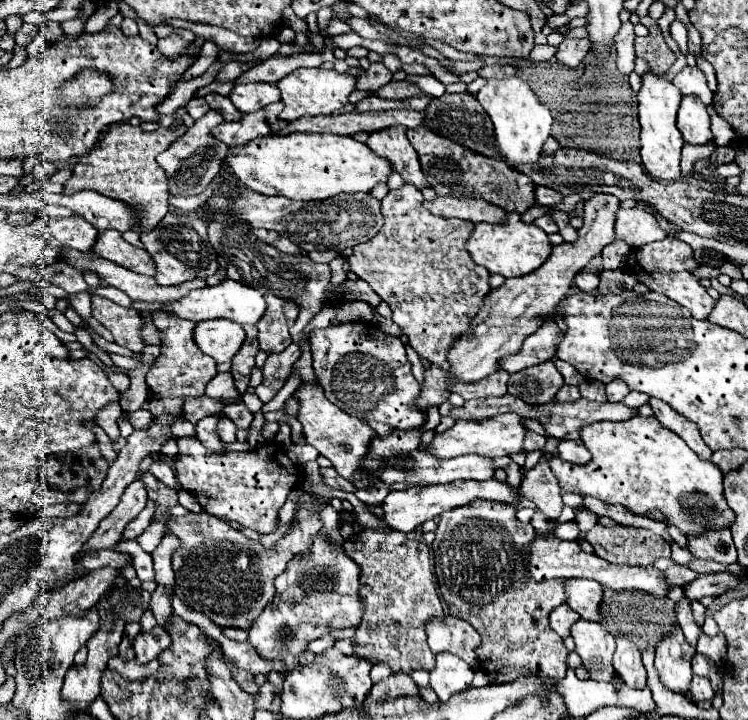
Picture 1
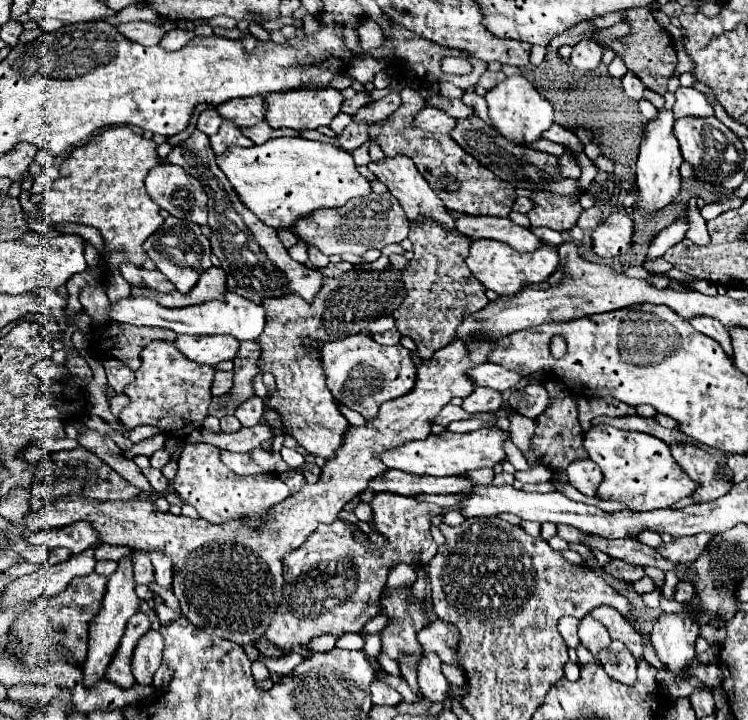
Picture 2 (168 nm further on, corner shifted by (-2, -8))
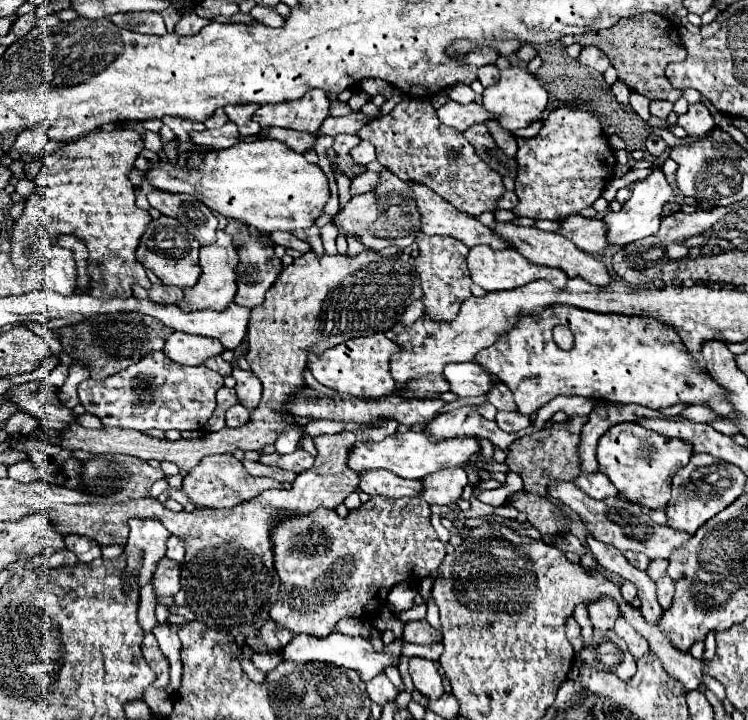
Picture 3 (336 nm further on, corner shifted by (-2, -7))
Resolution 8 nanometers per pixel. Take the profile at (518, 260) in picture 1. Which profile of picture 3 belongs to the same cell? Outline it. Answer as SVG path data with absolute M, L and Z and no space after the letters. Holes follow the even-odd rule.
M476 245L470 249L468 253L468 269L470 269L470 277L476 285L480 285L486 291L500 291L500 289L516 289L522 287L534 279L548 279L554 287L564 287L566 285L566 275L562 275L562 271L554 269L554 267L542 267L542 265L534 265L530 263L526 257L522 257L518 251L514 249L492 249L486 245Z

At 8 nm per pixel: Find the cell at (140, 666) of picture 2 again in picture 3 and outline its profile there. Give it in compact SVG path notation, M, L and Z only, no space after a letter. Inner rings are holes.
M146 631L144 633L144 641L142 641L142 653L144 653L144 659L146 663L152 667L152 671L156 673L156 681L152 683L154 687L158 689L164 689L168 685L168 661L166 657L162 655L160 647L158 647L158 641L154 637L152 631Z

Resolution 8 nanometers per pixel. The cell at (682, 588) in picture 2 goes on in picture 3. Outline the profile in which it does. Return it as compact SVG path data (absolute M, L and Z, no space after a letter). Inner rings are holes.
M664 575L662 579L656 581L656 587L658 587L658 601L660 601L662 609L666 611L670 607L672 597L674 597L674 581L668 575Z

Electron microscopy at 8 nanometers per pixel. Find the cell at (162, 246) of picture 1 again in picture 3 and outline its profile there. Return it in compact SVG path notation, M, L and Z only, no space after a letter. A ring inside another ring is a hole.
M162 215L160 219L154 219L146 227L146 233L142 235L140 245L136 249L136 259L146 269L152 269L164 285L176 285L186 289L186 287L194 287L200 275L198 251L200 251L200 243L194 239L194 235L190 235L190 231L186 231L186 227L178 223L178 219Z

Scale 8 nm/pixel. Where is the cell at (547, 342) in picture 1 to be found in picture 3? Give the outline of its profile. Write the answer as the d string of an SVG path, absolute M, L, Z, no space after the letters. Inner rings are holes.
M452 363L444 369L444 377L450 383L450 389L460 397L484 395L494 387L494 379L478 363Z

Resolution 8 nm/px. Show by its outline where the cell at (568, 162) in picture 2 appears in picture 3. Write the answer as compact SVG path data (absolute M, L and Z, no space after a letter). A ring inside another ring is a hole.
M572 107L554 109L536 137L518 137L516 141L516 159L520 167L516 177L516 195L520 203L512 213L518 217L562 221L580 213L584 207L590 207L602 195L604 185L612 179L616 165L612 147L602 133L598 117L586 111Z

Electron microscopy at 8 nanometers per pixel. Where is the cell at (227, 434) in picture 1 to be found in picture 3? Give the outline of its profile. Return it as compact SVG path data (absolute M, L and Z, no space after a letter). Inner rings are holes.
M240 405L230 407L226 413L226 425L228 427L242 427L248 419L250 419L250 409L240 407Z

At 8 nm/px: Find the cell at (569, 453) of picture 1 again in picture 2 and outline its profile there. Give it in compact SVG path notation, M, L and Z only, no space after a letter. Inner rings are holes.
M578 460L566 468L568 484L572 484L584 496L596 496L602 482L602 472L592 460Z

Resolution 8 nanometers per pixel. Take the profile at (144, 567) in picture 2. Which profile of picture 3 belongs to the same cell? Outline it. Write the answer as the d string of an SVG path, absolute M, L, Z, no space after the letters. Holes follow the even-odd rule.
M164 557L162 561L158 561L152 583L158 597L176 595L180 591L180 565Z

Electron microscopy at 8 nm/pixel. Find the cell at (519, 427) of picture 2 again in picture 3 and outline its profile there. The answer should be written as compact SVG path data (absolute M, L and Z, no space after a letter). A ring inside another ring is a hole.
M496 381L496 385L488 391L488 401L490 401L498 411L514 411L514 413L518 413L518 407L514 407L512 391L510 391L502 381Z

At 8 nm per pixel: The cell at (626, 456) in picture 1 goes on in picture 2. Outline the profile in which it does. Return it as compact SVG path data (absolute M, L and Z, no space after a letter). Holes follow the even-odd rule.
M598 424L584 434L584 446L590 454L590 460L594 460L604 474L604 480L598 488L598 496L602 500L620 500L636 512L646 512L668 508L680 498L690 496L690 492L696 488L696 484L672 458L670 446L650 434Z

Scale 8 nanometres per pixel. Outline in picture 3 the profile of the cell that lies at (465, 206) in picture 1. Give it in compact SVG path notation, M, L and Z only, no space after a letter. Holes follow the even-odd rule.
M494 223L492 231L496 235L502 235L502 239L506 239L510 243L510 247L514 247L520 255L524 255L528 261L538 263L538 265L546 265L546 267L560 267L568 277L580 275L584 277L588 283L604 287L612 281L608 269L604 267L604 263L600 263L598 259L594 259L592 255L580 251L574 243L570 243L570 239L558 235L558 233L546 233L540 231L536 227L518 227L514 223Z

